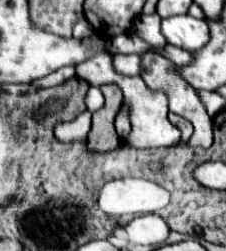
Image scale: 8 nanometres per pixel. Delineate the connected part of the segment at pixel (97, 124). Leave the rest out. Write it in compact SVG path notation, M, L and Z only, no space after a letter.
M116 83L102 85L100 91L106 97L102 109L96 111L92 117L92 131L88 135L88 149L96 153L108 153L116 147L116 131L114 131L114 117L120 109L120 87Z

